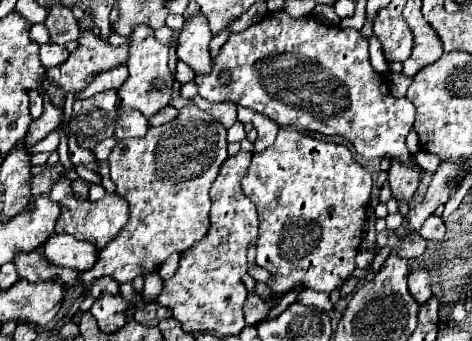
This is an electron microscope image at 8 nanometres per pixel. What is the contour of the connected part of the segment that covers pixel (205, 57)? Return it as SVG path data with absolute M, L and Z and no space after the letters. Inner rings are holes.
M194 17L184 25L178 43L178 59L188 63L196 75L208 75L214 67L214 59L208 51L212 33L208 29L208 21L204 17Z

